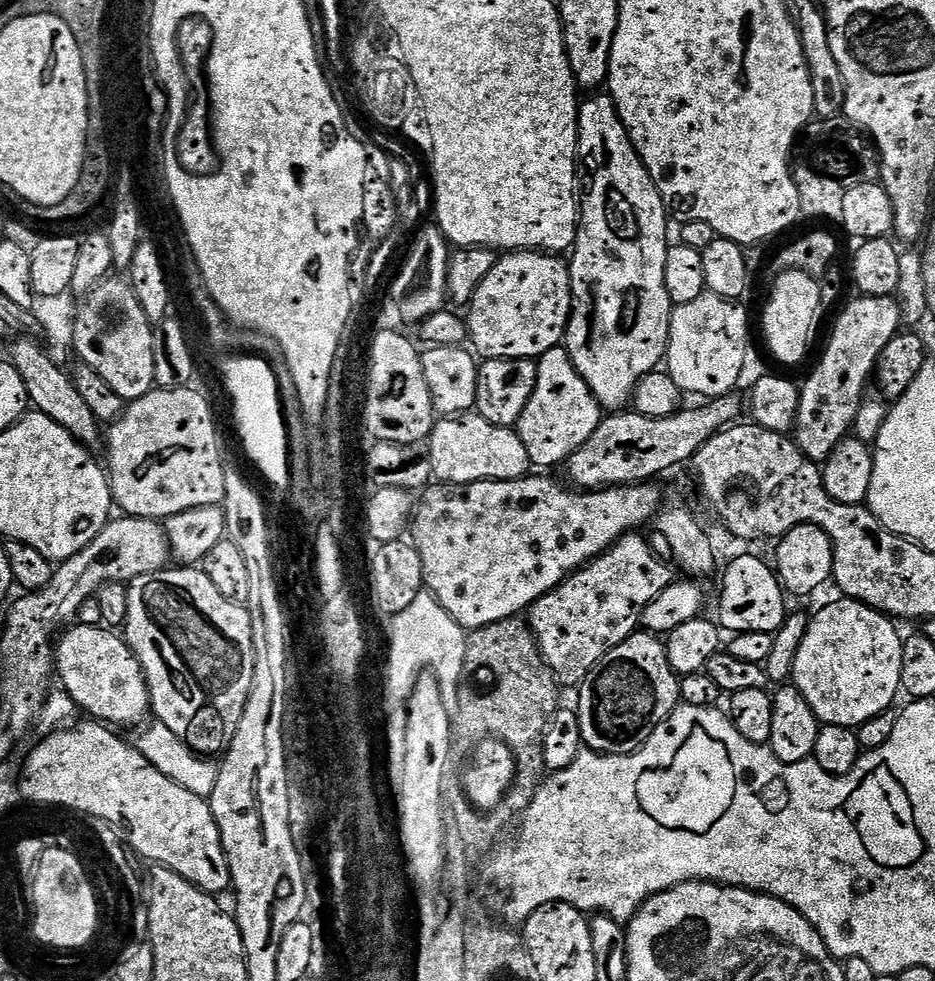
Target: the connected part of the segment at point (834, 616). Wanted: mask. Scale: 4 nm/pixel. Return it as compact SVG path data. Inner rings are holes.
M839 598L808 621L806 638L798 648L792 680L810 702L821 725L857 729L870 718L889 711L901 695L904 640L883 612L859 600Z

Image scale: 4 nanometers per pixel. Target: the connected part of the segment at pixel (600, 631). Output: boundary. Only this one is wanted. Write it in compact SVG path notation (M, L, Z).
M629 534L599 558L572 573L555 590L535 600L531 608L527 609L526 619L536 637L541 656L561 685L583 684L606 653L614 650L614 646L621 644L627 636L641 627L644 608L650 606L650 602L654 602L654 598L658 598L658 594L662 594L662 590L666 590L666 586L674 582L673 565L665 560L656 557L655 550L640 534Z

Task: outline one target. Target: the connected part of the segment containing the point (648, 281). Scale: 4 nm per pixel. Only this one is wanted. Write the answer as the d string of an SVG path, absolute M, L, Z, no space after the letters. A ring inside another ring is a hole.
M592 94L589 100L585 99L580 105L580 146L578 149L582 168L588 171L588 193L583 193L582 203L579 205L580 222L576 230L576 243L571 249L570 267L572 270L572 317L568 319L568 330L564 333L563 343L568 349L570 358L578 370L578 374L586 382L596 403L604 410L624 410L633 403L636 387L644 376L649 376L665 363L668 355L668 339L670 338L670 322L672 321L673 303L666 290L666 254L670 247L668 240L668 219L670 213L660 192L654 186L642 158L637 154L626 126L620 121L620 115L612 97L607 94Z

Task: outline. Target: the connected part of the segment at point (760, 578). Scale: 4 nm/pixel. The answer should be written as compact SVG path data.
M736 556L728 564L724 572L724 581L720 584L720 620L718 624L725 633L737 632L771 632L775 633L784 625L786 609L784 609L786 593L776 575L773 565L756 556Z

